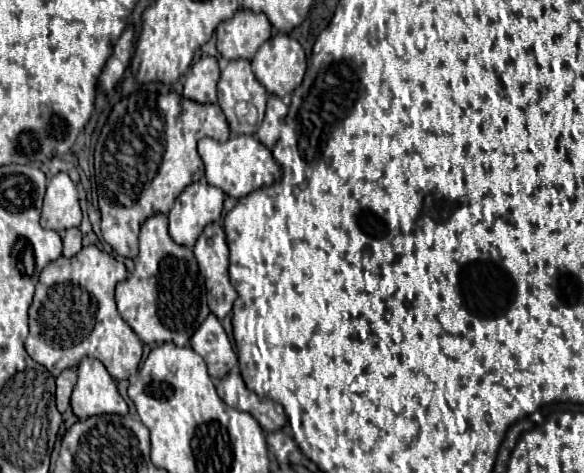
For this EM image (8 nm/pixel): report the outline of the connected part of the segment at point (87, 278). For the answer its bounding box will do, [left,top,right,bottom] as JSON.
[28,245,142,381]

